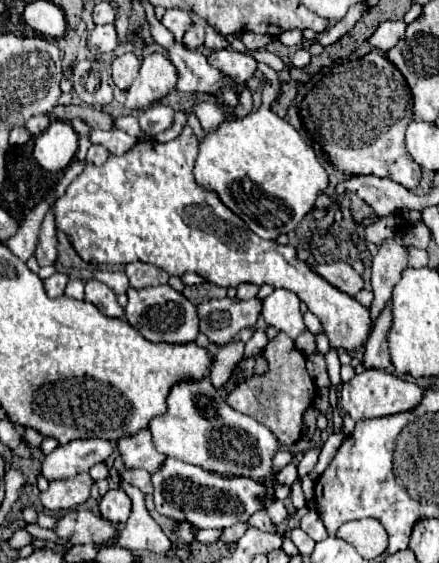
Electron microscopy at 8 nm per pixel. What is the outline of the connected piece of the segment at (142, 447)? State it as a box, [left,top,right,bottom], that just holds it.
[118,430,166,472]

